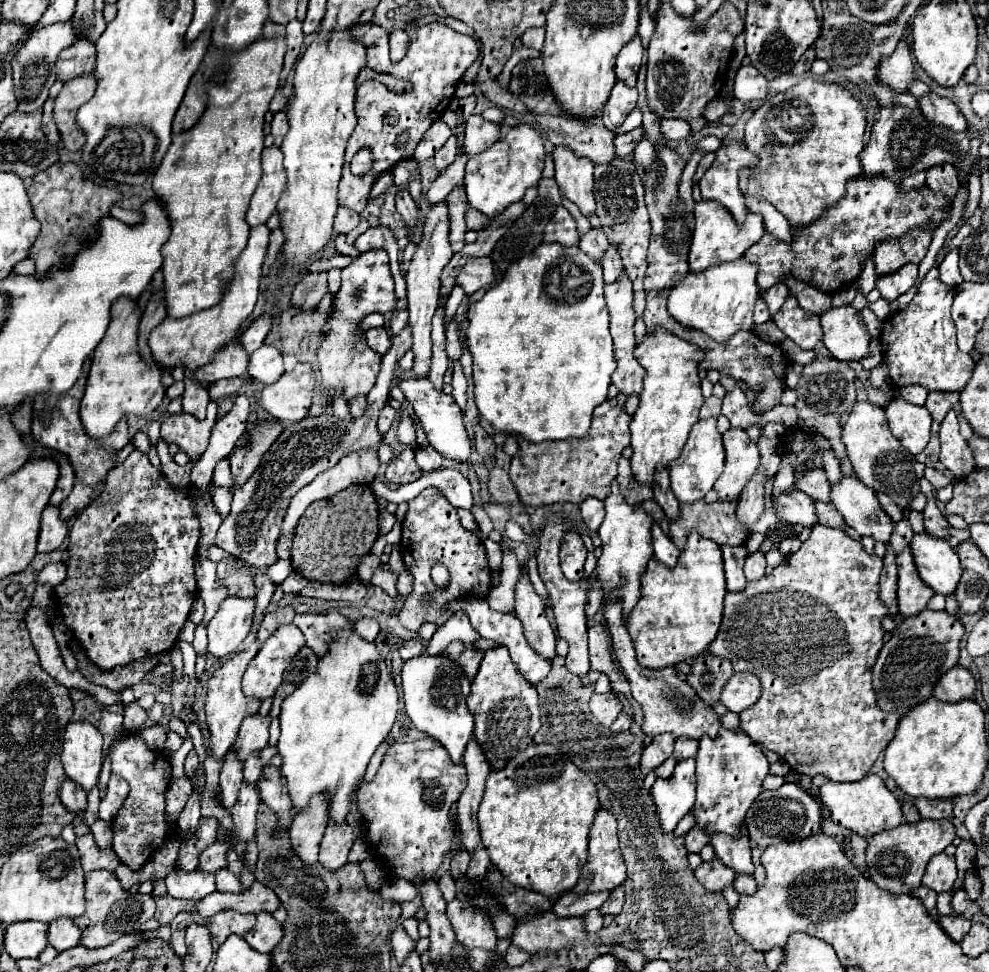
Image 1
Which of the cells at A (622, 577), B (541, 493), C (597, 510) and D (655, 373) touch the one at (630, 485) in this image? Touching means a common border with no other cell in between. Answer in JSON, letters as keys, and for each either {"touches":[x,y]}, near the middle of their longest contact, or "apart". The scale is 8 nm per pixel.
{"A":{"touches":[623,495]},"B":{"touches":[617,467]},"C":"apart","D":{"touches":[635,477]}}

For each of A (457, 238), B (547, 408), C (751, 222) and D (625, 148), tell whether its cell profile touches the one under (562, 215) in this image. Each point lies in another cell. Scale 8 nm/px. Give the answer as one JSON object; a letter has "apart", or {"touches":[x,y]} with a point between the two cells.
{"A":"apart","B":{"touches":[560,244]},"C":"apart","D":"apart"}

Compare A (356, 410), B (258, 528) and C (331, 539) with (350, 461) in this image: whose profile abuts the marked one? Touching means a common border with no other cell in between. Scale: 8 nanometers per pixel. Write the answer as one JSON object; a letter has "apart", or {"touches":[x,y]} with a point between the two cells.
{"A":"apart","B":{"touches":[316,476]},"C":{"touches":[347,487]}}

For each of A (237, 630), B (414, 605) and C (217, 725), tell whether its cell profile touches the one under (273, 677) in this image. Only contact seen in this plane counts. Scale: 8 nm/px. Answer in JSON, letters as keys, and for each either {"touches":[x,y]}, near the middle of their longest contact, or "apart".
{"A":"apart","B":"apart","C":{"touches":[243,675]}}

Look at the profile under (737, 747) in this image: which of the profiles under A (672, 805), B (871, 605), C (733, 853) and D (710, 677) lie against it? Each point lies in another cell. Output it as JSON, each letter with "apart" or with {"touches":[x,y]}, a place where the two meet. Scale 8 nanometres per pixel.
{"A":{"touches":[696,785]},"B":{"touches":[752,739]},"C":{"touches":[727,833]},"D":"apart"}

